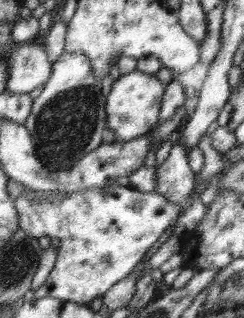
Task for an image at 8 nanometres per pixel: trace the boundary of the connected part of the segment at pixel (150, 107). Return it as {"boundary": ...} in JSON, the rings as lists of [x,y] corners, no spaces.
{"boundary":[[[139,70],[121,75],[113,82],[105,104],[105,123],[114,133],[116,141],[126,142],[144,136],[156,126],[165,88],[156,75]]]}

